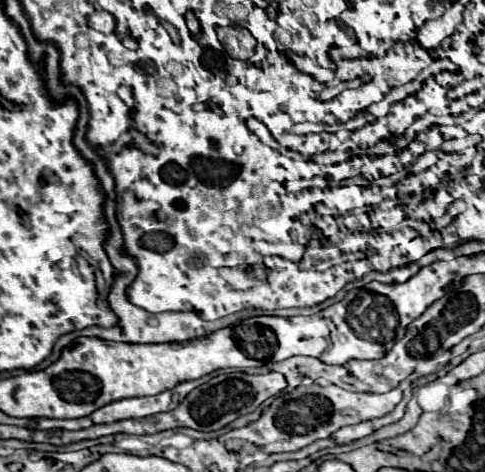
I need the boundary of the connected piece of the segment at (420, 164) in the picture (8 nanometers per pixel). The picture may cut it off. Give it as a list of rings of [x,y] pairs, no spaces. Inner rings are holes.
[[[428,151],[427,153],[424,153],[423,155],[419,156],[413,164],[409,167],[409,170],[411,170],[414,173],[421,172],[423,170],[426,170],[430,166],[432,166],[437,161],[437,156],[435,152]]]

